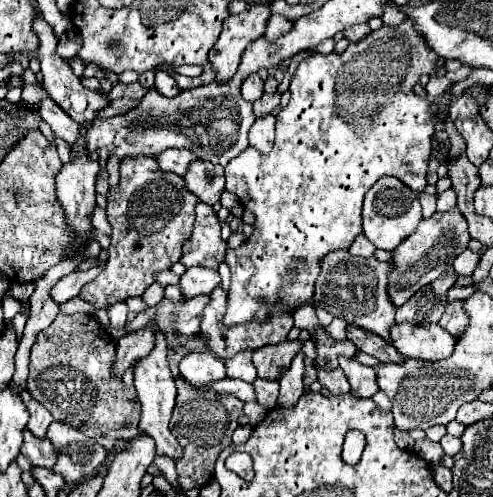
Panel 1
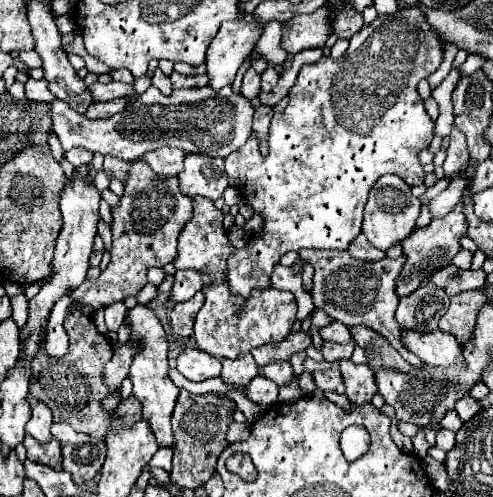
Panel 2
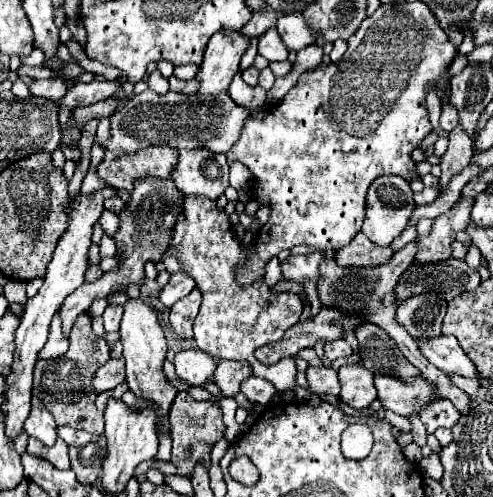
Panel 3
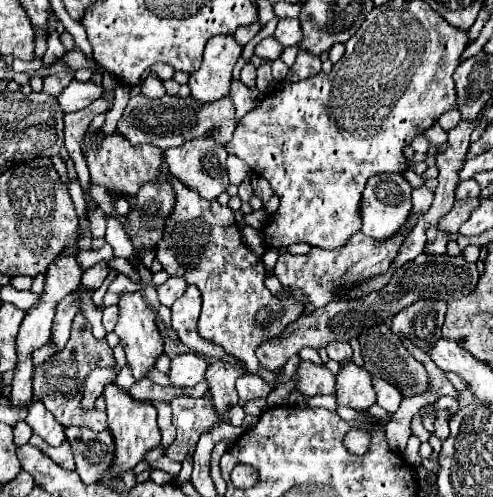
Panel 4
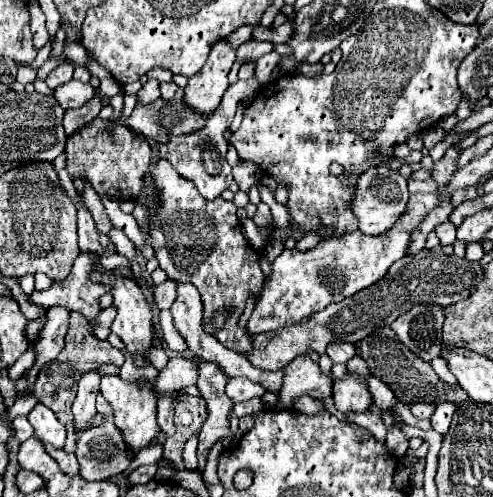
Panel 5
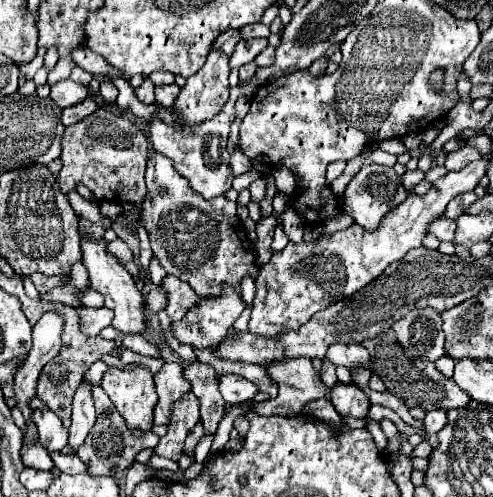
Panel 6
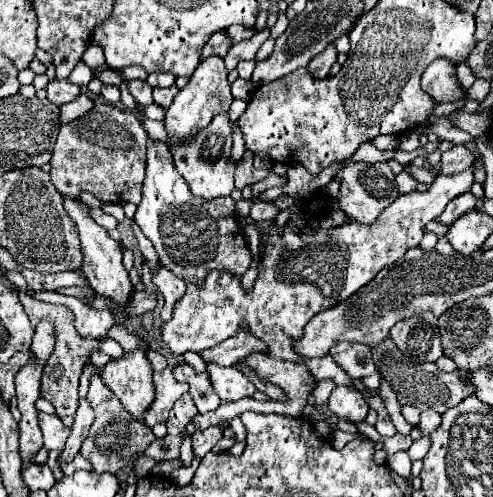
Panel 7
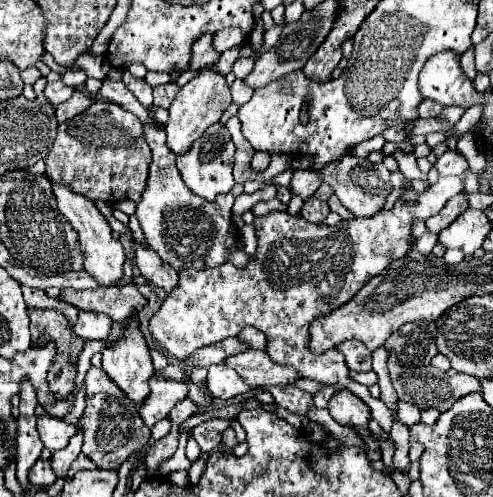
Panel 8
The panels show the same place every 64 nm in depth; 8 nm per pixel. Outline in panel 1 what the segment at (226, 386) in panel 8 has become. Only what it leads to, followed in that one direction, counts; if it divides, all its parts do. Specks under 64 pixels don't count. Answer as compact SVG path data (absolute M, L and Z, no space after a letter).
M258 378L258 380L254 380L254 386L256 386L258 404L262 404L264 408L274 408L276 398L278 398L278 382Z

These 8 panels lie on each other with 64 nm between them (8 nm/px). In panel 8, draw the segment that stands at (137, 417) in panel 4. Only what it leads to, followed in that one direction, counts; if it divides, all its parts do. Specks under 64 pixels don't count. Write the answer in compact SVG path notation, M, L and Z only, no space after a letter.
M132 318L132 322L122 328L122 338L114 344L114 348L110 350L102 350L102 370L108 374L110 380L114 380L116 386L120 386L120 390L128 396L128 400L134 402L136 408L140 408L140 404L146 400L150 388L148 388L148 380L152 378L154 374L154 366L152 366L152 360L150 360L150 352L148 352L148 346L144 342L144 336L140 332L140 326L138 326L138 318Z

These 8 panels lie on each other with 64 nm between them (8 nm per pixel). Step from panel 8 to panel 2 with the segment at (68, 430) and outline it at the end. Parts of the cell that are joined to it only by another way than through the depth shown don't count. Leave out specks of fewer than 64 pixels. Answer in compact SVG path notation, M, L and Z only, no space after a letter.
M28 396L28 404L32 408L32 418L26 424L26 434L34 436L40 444L44 444L44 442L48 442L52 438L52 434L50 434L52 412L44 402L36 400L34 396Z

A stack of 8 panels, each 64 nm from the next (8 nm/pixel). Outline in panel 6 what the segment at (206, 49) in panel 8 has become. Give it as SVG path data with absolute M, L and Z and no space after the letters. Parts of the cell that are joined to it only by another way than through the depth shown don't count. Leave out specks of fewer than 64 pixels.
M230 30L230 32L224 32L224 34L220 34L220 38L214 42L214 50L222 50L222 52L228 52L228 56L234 52L234 48L236 48L236 44L240 42L240 32L238 30Z

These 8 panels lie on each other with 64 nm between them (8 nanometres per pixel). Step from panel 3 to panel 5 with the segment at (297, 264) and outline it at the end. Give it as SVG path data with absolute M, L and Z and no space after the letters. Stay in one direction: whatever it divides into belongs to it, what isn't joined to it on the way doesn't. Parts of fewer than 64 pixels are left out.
M438 192L410 196L408 208L398 224L384 236L366 236L360 230L344 234L334 240L322 240L308 252L284 250L272 264L272 276L264 282L264 290L258 304L248 320L252 332L272 332L280 326L290 326L310 316L312 312L324 310L332 302L340 302L386 276L388 268L406 254L410 234L422 218L438 204Z

